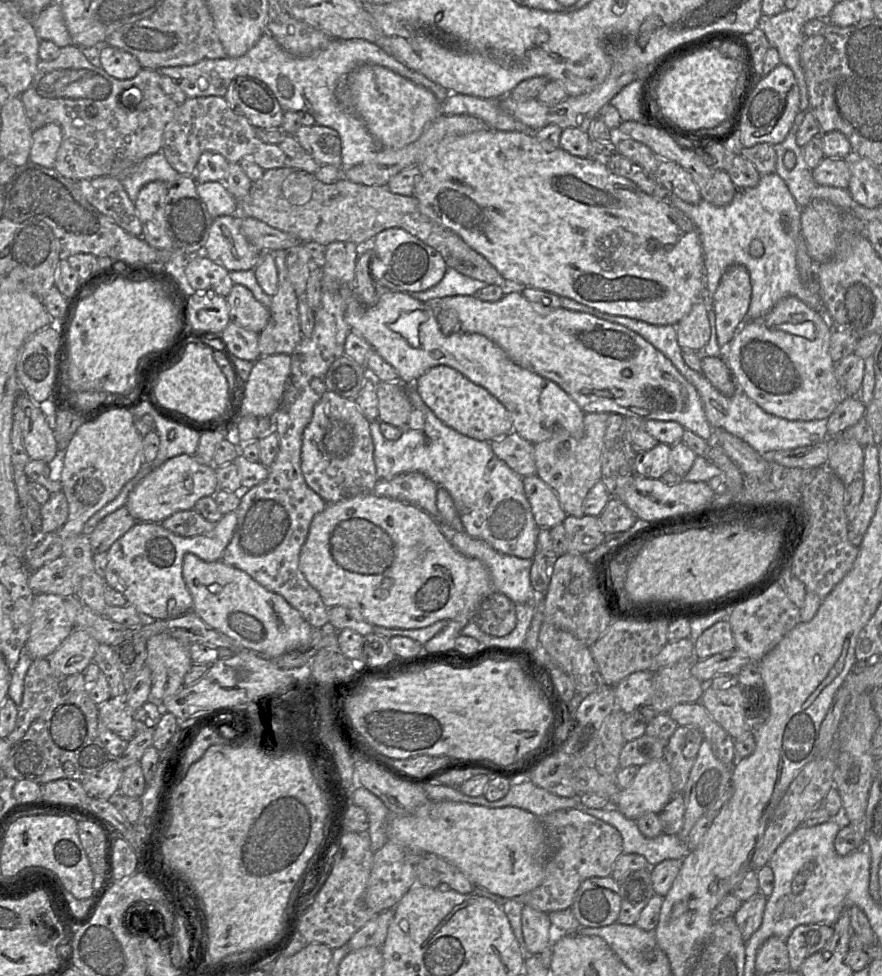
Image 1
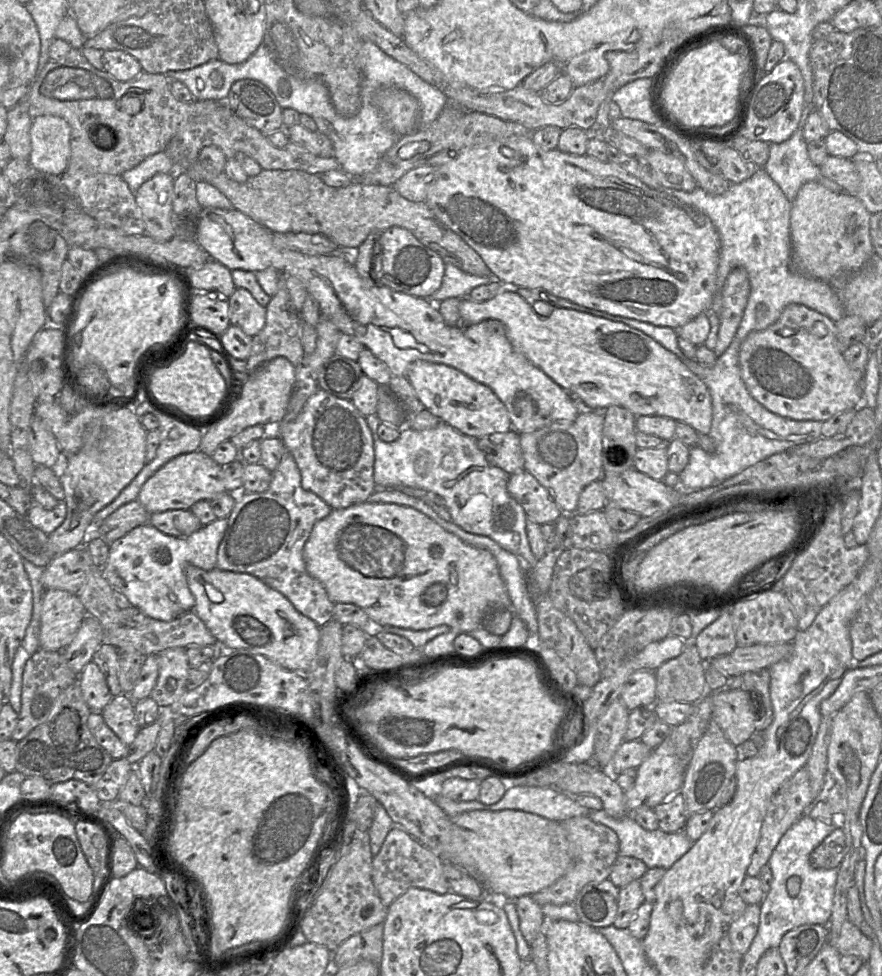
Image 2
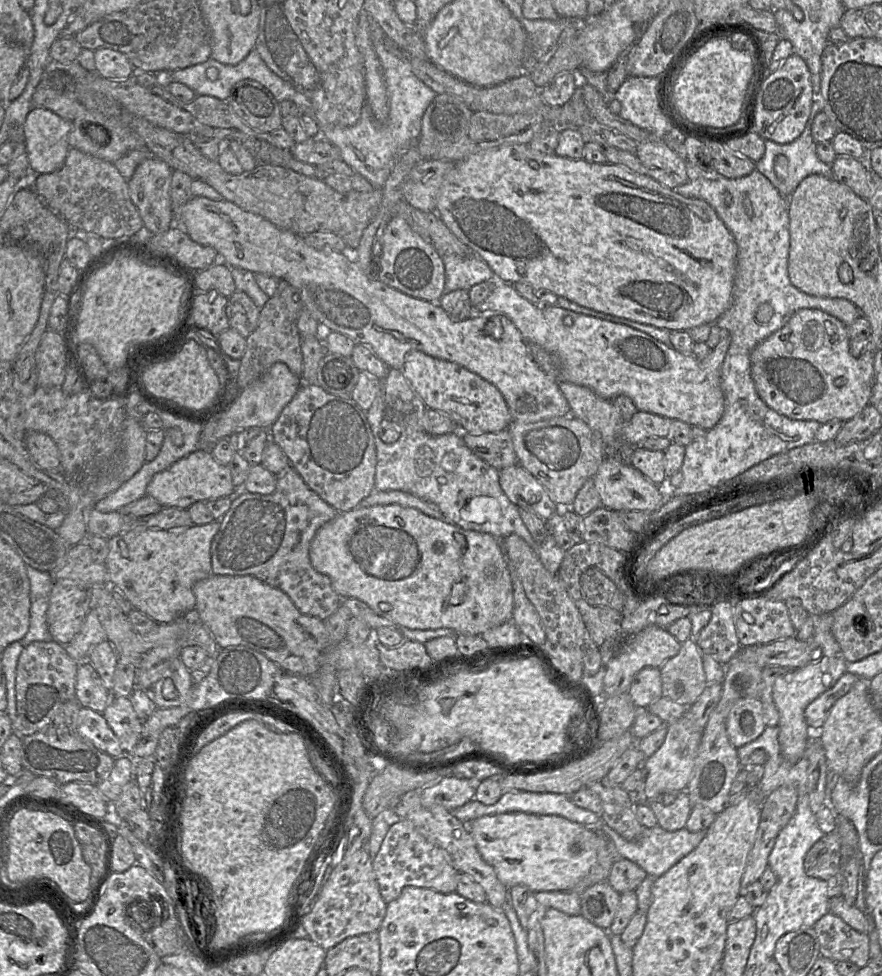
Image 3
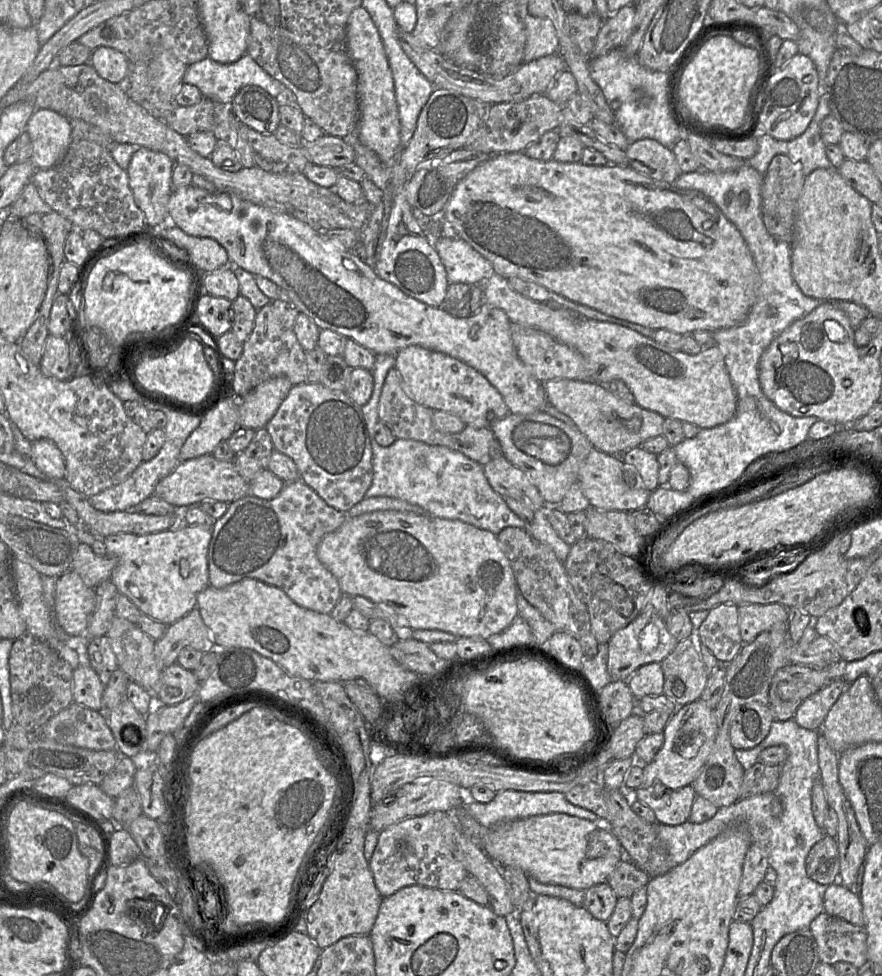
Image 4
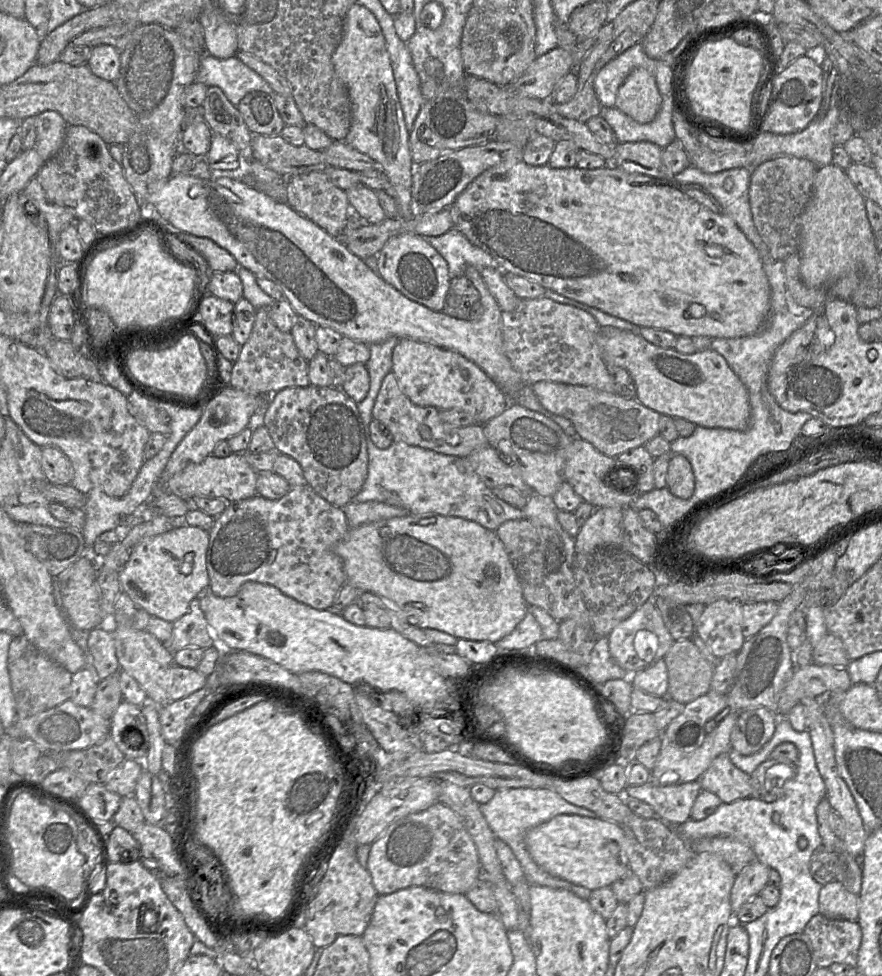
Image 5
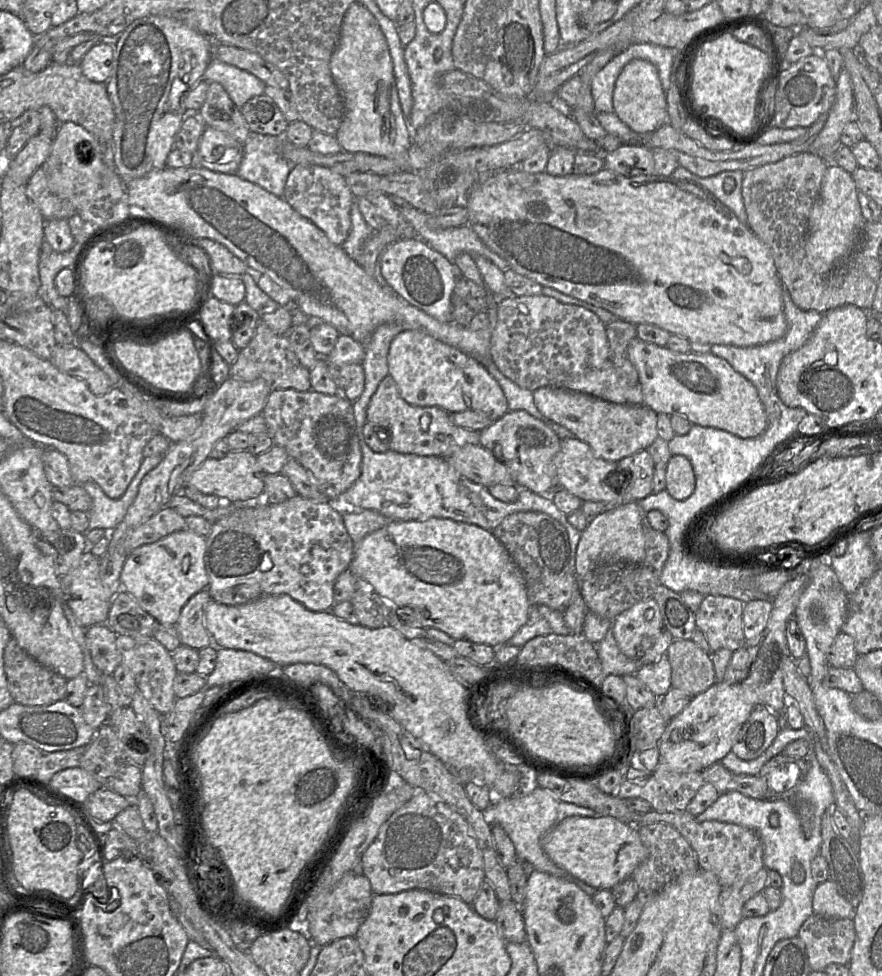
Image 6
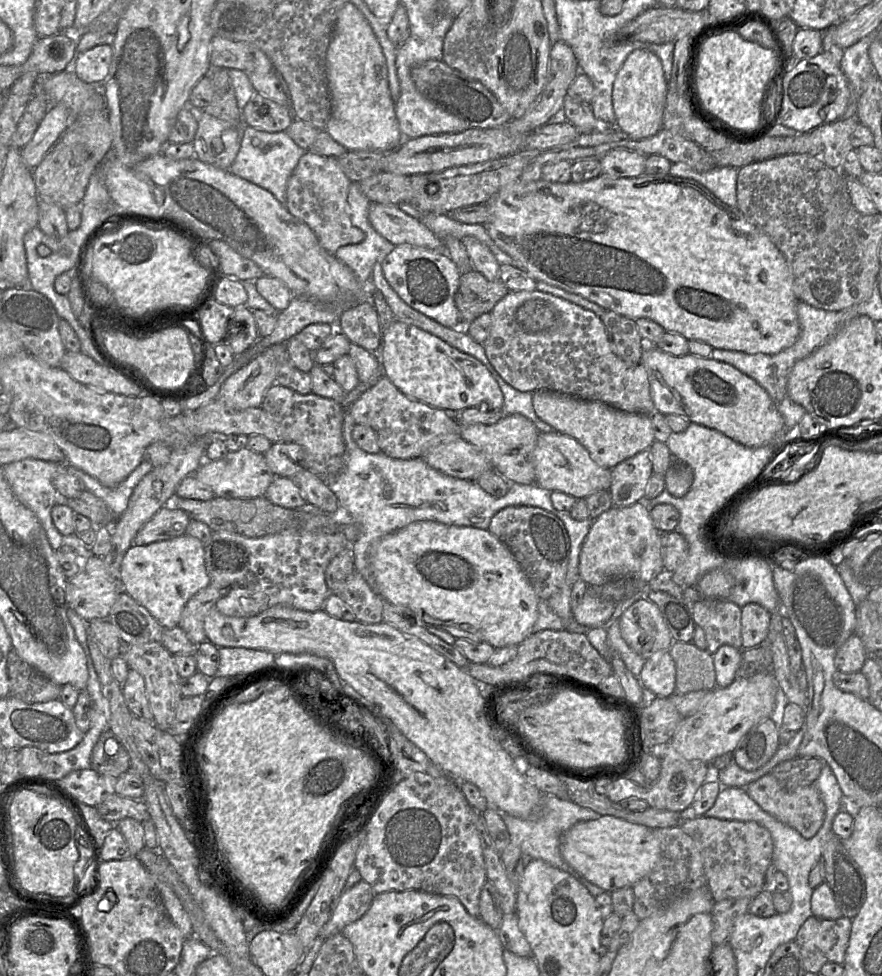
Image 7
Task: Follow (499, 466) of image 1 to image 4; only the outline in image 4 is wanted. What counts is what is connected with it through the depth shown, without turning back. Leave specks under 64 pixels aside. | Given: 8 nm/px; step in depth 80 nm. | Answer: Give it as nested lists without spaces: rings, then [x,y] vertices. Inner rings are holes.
[[[379,354],[375,357],[371,371],[374,381],[369,401],[361,407],[372,447],[373,480],[365,498],[391,497],[420,506],[428,515],[460,520],[480,529],[498,535],[506,527],[526,530],[536,541],[548,546],[561,563],[565,563],[570,545],[559,538],[546,517],[546,509],[534,512],[530,523],[519,518],[506,504],[503,497],[490,486],[483,466],[462,454],[445,446],[428,445],[424,442],[396,439],[388,447],[382,447],[374,437],[374,427],[379,421],[379,399],[385,378],[395,365],[395,355]]]

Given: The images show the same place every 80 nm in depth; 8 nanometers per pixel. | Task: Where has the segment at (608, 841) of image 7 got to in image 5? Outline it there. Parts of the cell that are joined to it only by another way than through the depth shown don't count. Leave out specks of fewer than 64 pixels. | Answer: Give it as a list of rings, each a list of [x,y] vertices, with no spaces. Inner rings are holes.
[[[560,814],[530,829],[525,842],[534,862],[548,874],[589,890],[610,887],[628,870],[628,841],[622,828],[609,821]]]

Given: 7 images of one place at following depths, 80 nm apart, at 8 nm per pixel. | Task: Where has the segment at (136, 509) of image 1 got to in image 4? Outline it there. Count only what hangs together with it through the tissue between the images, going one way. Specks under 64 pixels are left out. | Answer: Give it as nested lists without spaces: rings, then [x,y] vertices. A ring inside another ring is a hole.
[[[212,454],[181,461],[175,470],[162,479],[155,489],[155,494],[183,511],[199,505],[204,500],[217,500],[232,503],[250,494],[251,481],[243,478],[235,469],[233,462],[221,461]]]

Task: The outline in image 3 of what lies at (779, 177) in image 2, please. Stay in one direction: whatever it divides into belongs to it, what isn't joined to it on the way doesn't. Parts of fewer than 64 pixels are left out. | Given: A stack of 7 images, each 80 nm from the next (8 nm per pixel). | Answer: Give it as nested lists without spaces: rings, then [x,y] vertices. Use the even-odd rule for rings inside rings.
[[[813,100],[811,112],[803,133],[797,139],[788,144],[779,144],[768,139],[764,140],[764,155],[759,161],[755,162],[755,168],[771,181],[771,183],[777,188],[782,196],[788,199],[795,191],[799,183],[808,175],[821,174],[827,178],[834,179],[831,165],[824,163],[819,159],[816,153],[816,143],[814,142],[811,134],[814,118],[819,112],[823,111],[823,107],[823,100]],[[777,155],[784,155],[788,159],[788,175],[785,179],[779,179],[774,172],[773,164]]]

